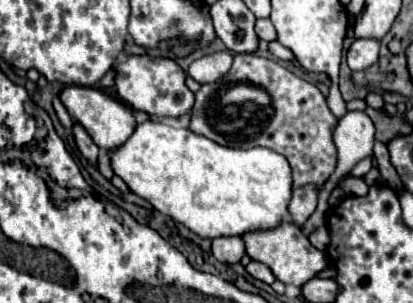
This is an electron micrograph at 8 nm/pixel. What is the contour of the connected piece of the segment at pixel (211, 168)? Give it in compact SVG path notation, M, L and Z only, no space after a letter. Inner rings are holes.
M183 116L179 119L166 118L166 123L161 121L145 121L141 125L137 125L135 133L131 135L131 139L127 143L123 143L121 147L117 147L115 151L111 151L111 167L113 171L127 183L127 187L137 193L139 197L147 199L157 211L161 211L163 215L183 223L185 227L189 227L193 233L197 233L199 237L209 237L209 239L215 239L215 237L227 237L227 235L245 235L245 233L251 233L251 231L267 231L267 229L275 229L277 225L281 225L285 221L285 217L289 215L289 201L291 201L291 191L293 191L293 177L291 177L291 167L287 163L287 159L277 153L277 151L269 151L267 147L253 147L253 149L233 149L233 147L223 147L223 145L217 145L215 141L203 137L203 135L197 135L189 129L189 116ZM176 122L181 122L186 129L175 129Z

